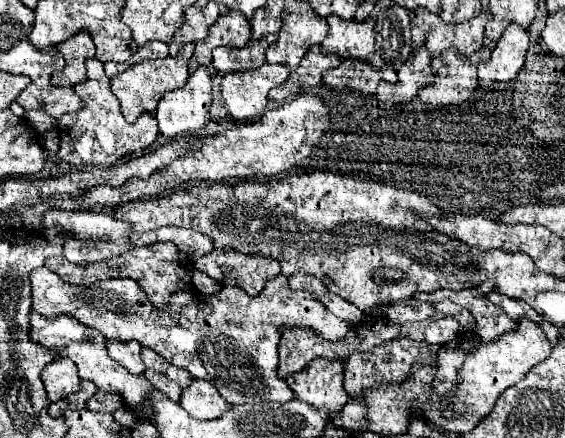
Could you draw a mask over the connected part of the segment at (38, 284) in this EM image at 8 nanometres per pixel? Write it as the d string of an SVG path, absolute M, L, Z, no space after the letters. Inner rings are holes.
M35 268L29 276L31 280L31 298L33 298L33 310L41 316L55 318L55 316L73 316L81 324L99 330L105 338L113 338L119 342L137 340L141 346L151 348L165 356L171 364L179 368L187 368L191 376L207 380L213 384L219 394L231 402L231 404L257 404L265 400L277 400L287 402L293 398L291 388L277 376L277 346L281 340L281 328L309 328L317 336L321 336L327 342L341 342L349 330L349 324L333 316L319 300L309 296L305 290L291 290L287 284L287 278L283 274L271 278L261 294L249 296L245 290L237 286L223 286L217 294L201 294L193 288L187 288L185 292L173 292L169 296L169 302L165 308L155 308L149 302L149 296L145 296L145 290L131 280L131 278L109 278L105 282L97 284L67 284L59 276L55 276L47 268Z

